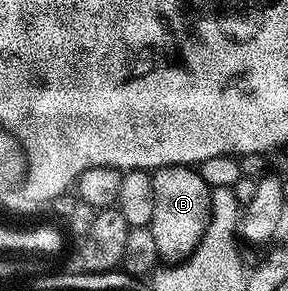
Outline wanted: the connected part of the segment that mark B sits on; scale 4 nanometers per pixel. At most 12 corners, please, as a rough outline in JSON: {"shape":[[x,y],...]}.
{"shape":[[189,165],[152,172],[149,232],[180,261],[209,224],[211,188]]}

